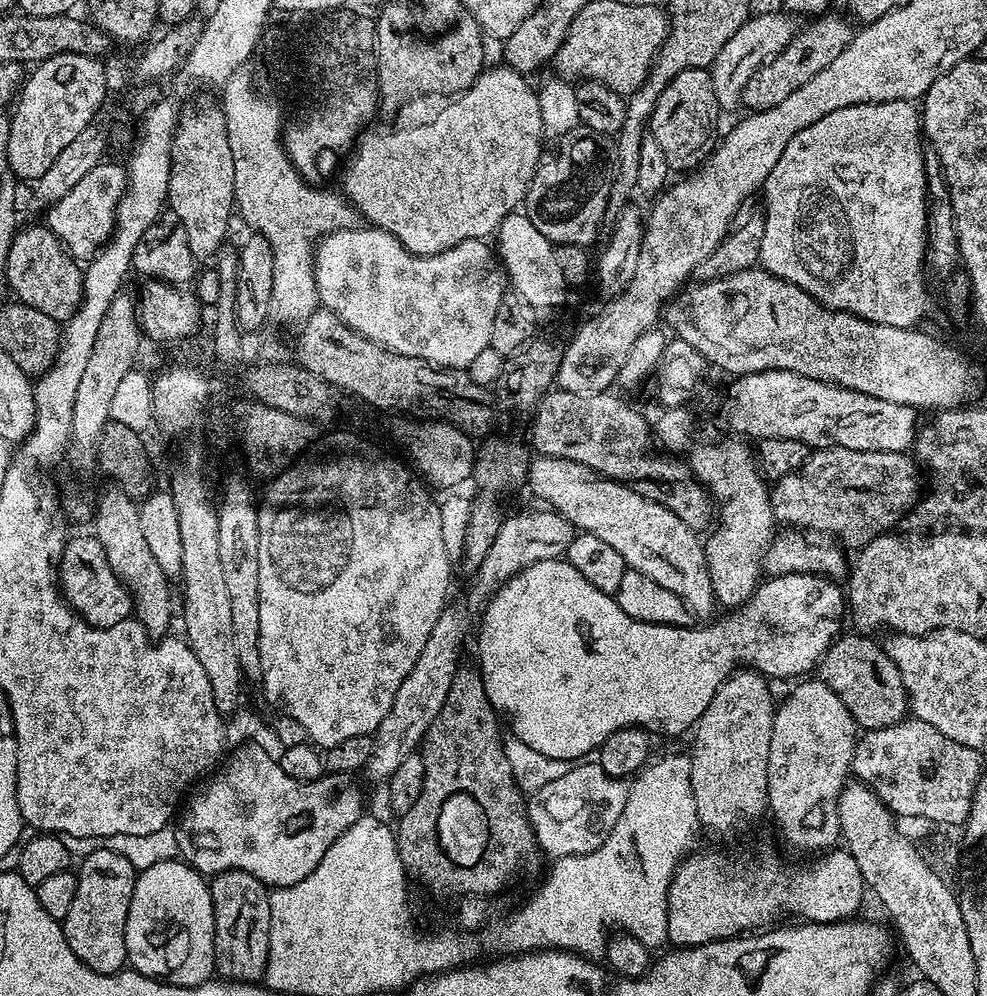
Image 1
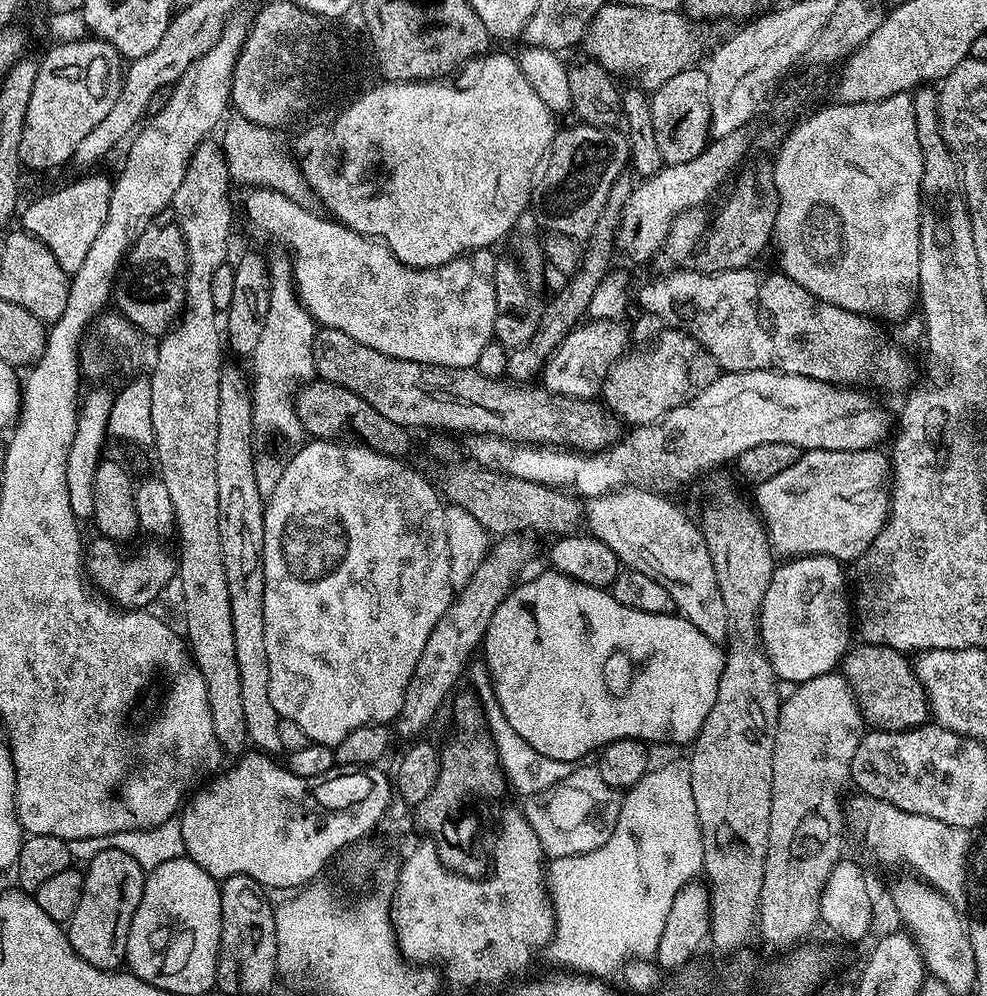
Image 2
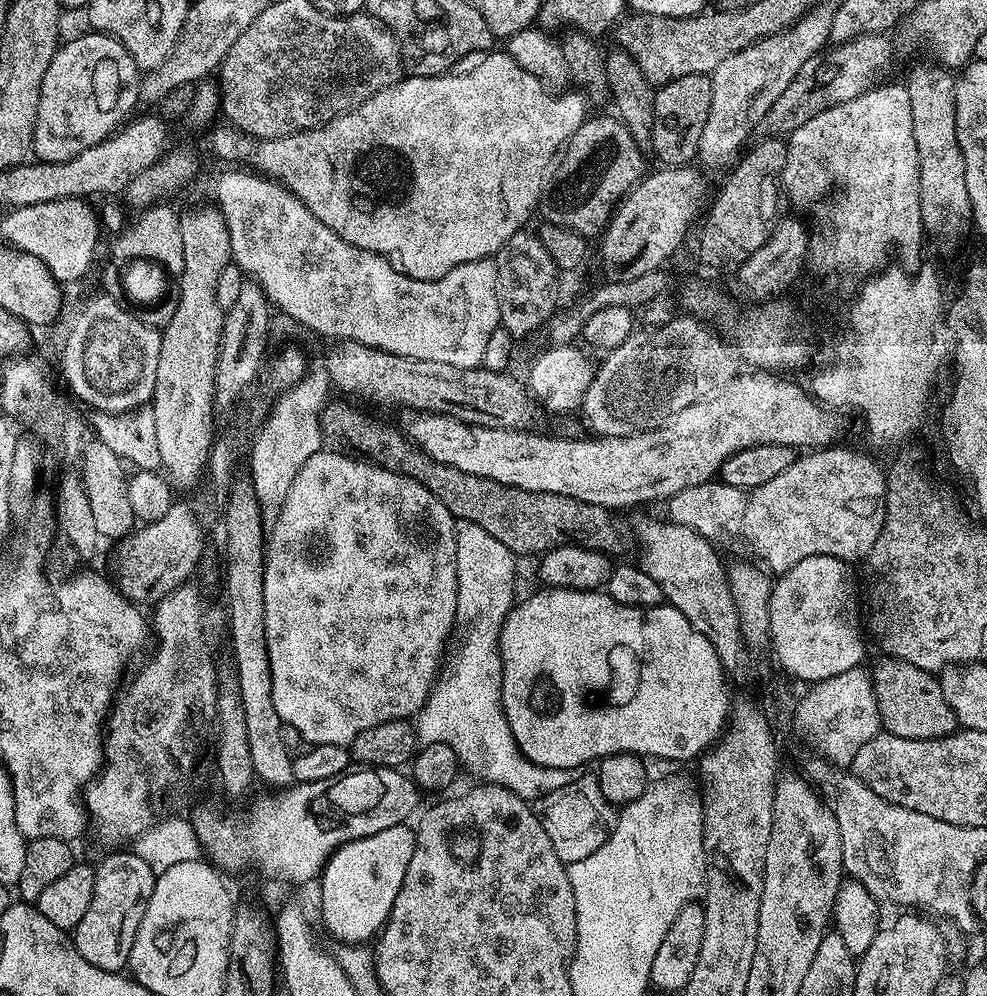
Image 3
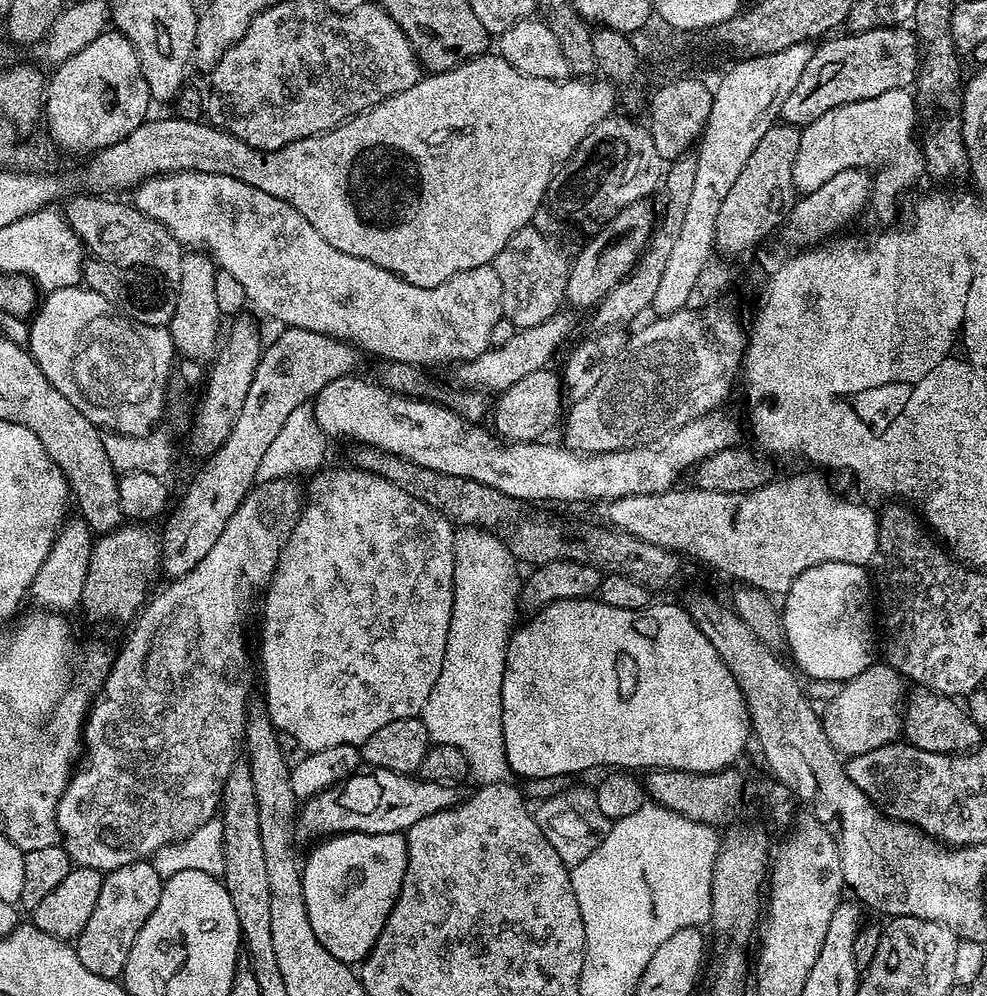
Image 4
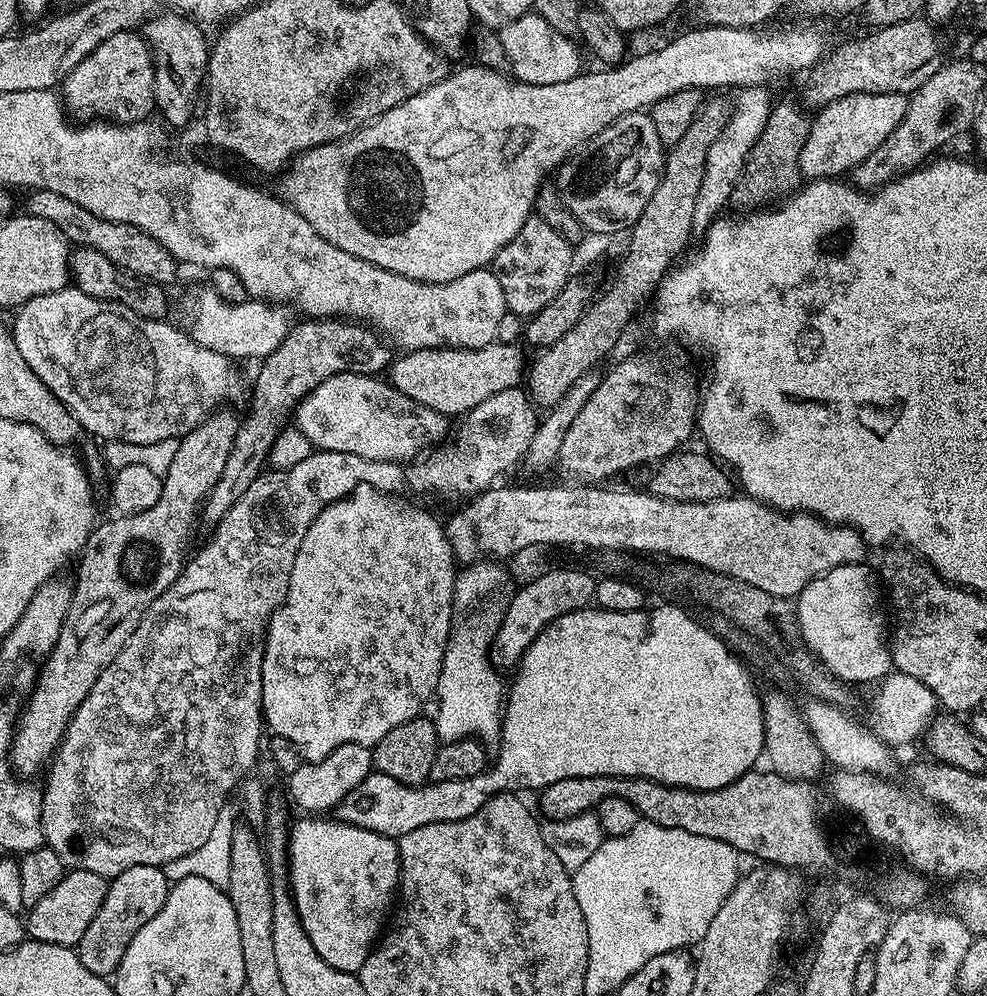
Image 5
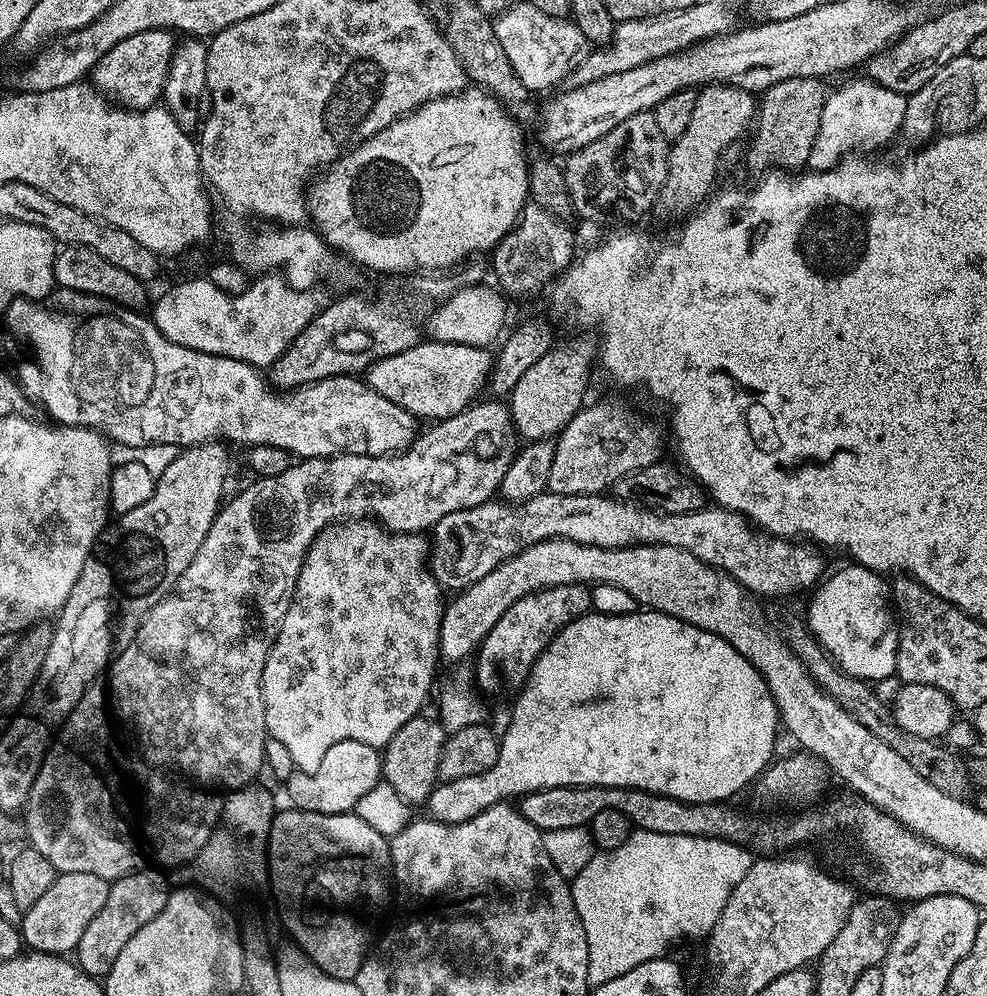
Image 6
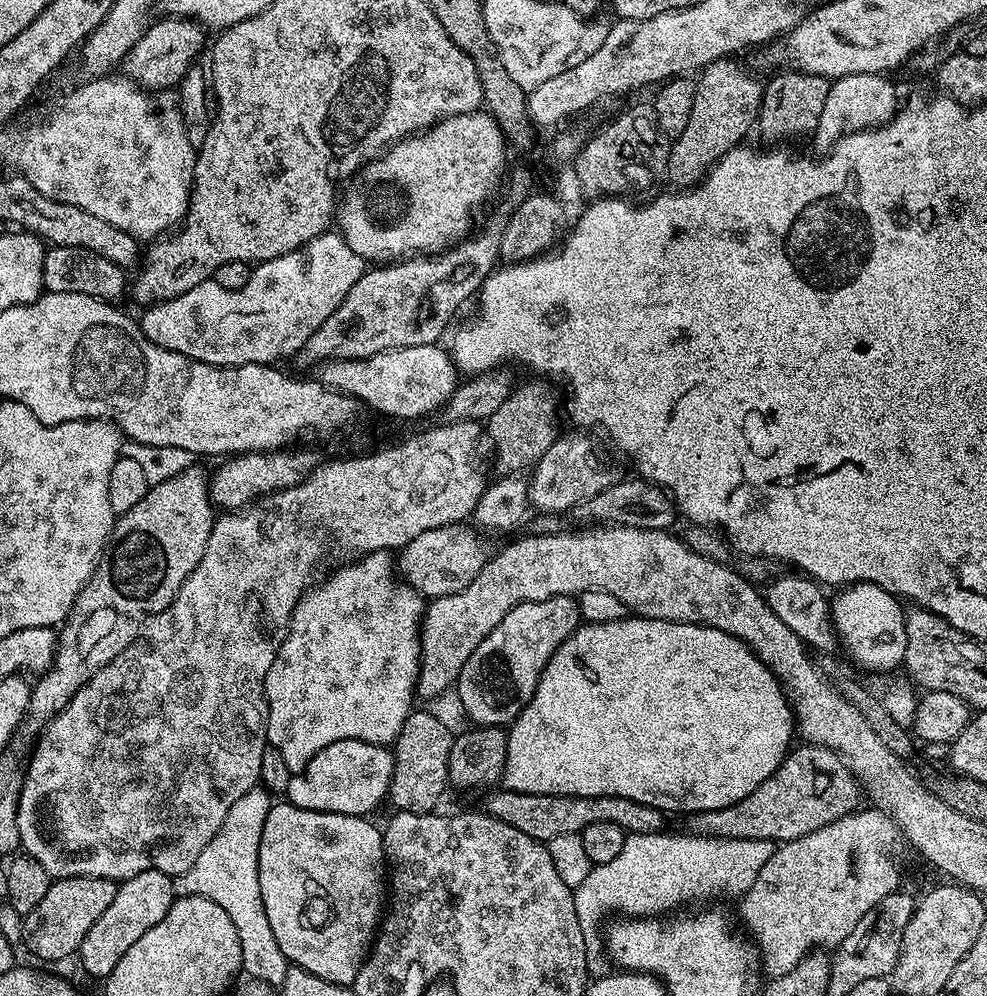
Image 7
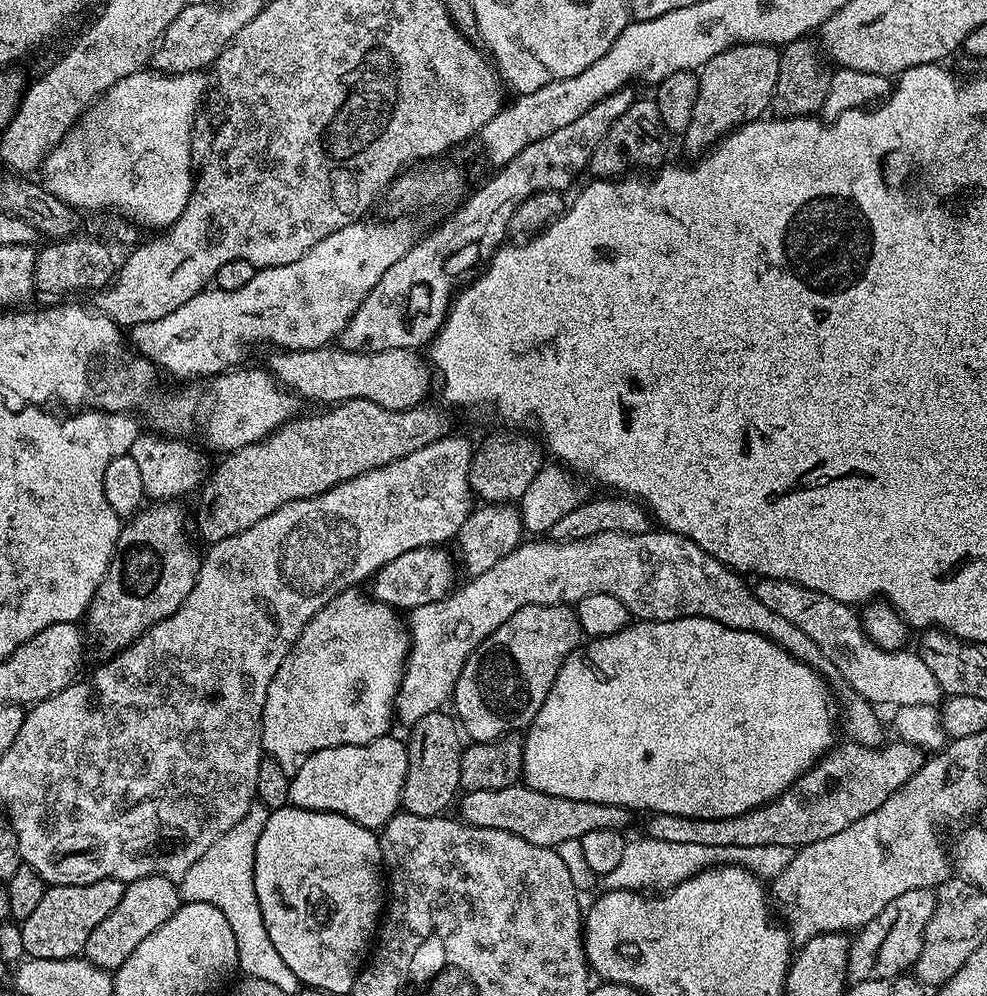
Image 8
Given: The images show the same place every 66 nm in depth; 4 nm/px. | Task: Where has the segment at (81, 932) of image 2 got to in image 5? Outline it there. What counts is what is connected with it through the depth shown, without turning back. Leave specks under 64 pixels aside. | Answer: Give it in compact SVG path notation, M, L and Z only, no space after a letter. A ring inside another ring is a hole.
M155 864L130 866L130 870L122 870L122 874L111 877L106 898L102 898L102 906L98 906L94 922L86 926L86 934L82 934L78 945L82 966L86 966L90 974L111 977L118 962L122 962L122 954L126 954L126 946L130 946L134 934L138 934L138 930L142 930L158 910L162 910L162 902L166 902L169 891L170 882L163 867Z

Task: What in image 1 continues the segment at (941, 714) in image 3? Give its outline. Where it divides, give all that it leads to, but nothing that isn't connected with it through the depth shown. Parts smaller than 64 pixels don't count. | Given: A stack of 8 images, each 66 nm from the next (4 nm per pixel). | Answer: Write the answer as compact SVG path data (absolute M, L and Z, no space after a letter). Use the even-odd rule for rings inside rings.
M860 635L864 636L837 636L824 651L818 665L818 676L842 698L857 726L864 730L885 728L909 715L908 691L902 682L902 674L898 674L898 666L894 666L887 651L868 637L871 635Z

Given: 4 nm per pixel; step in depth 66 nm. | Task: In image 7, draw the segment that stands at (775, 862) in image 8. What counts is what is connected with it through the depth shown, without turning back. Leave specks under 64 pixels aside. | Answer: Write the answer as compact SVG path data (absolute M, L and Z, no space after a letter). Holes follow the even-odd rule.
M665 830L654 834L625 835L621 852L611 862L593 864L586 879L574 889L574 910L578 910L578 926L582 926L582 938L586 942L586 966L589 977L609 975L610 961L605 952L605 941L602 939L602 925L613 914L623 914L628 918L663 917L665 914L683 909L680 908L683 904L692 904L695 900L712 902L715 901L712 900L715 896L735 897L748 889L758 872L762 870L762 866L770 862L777 850L777 845L770 840L702 838L687 834L671 836L670 832Z

